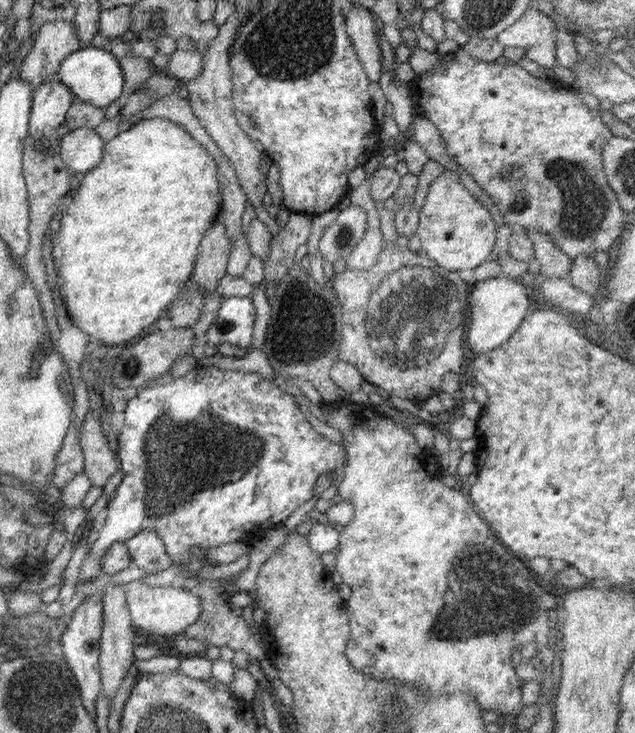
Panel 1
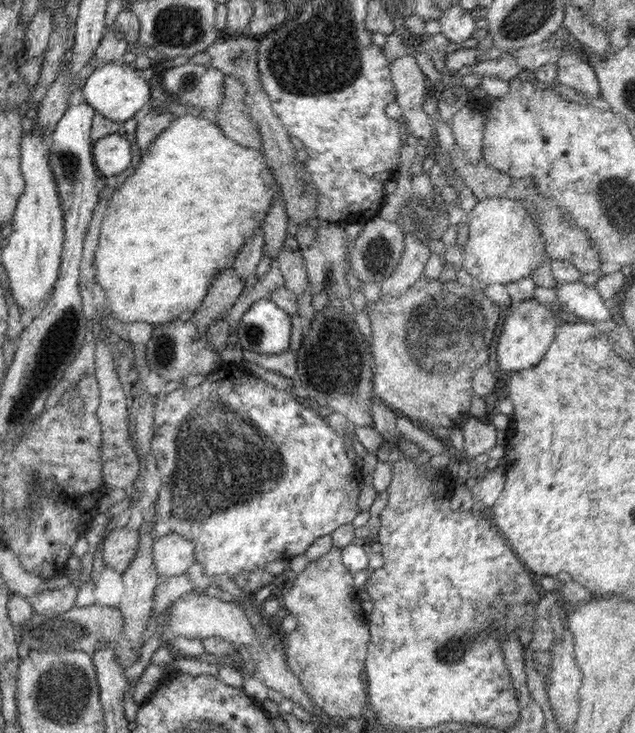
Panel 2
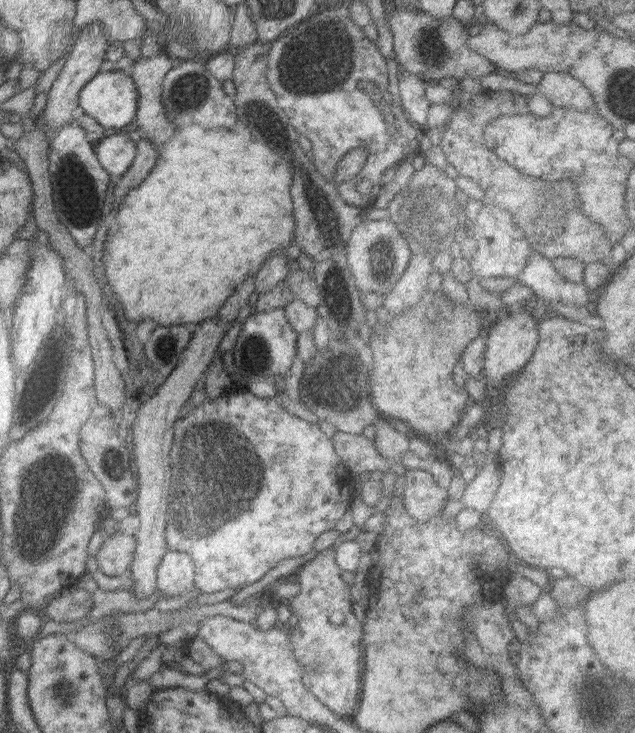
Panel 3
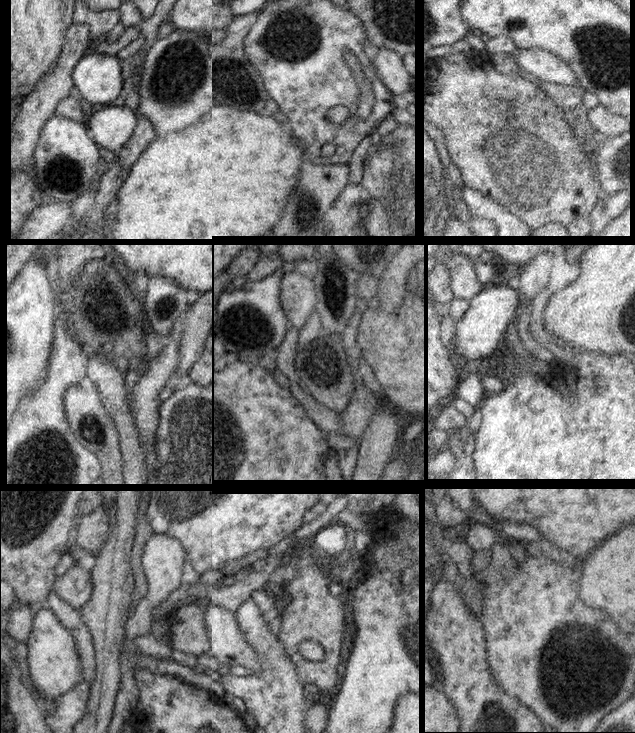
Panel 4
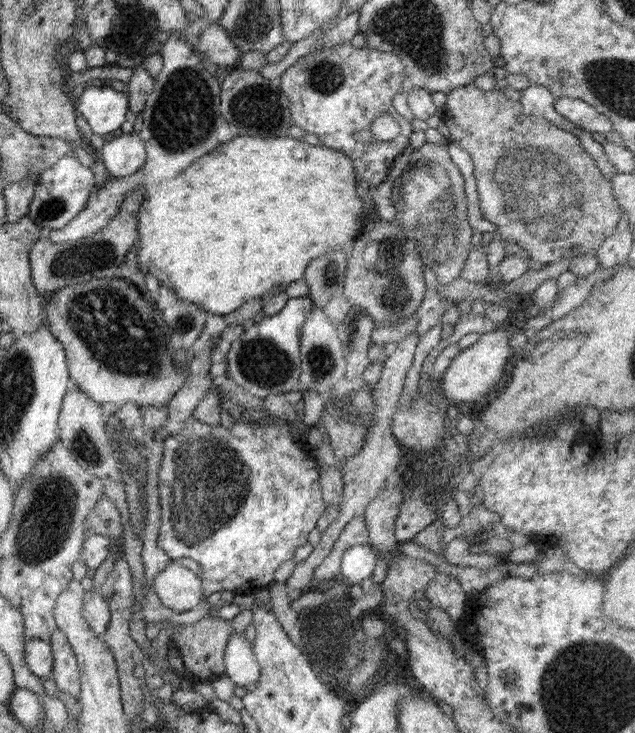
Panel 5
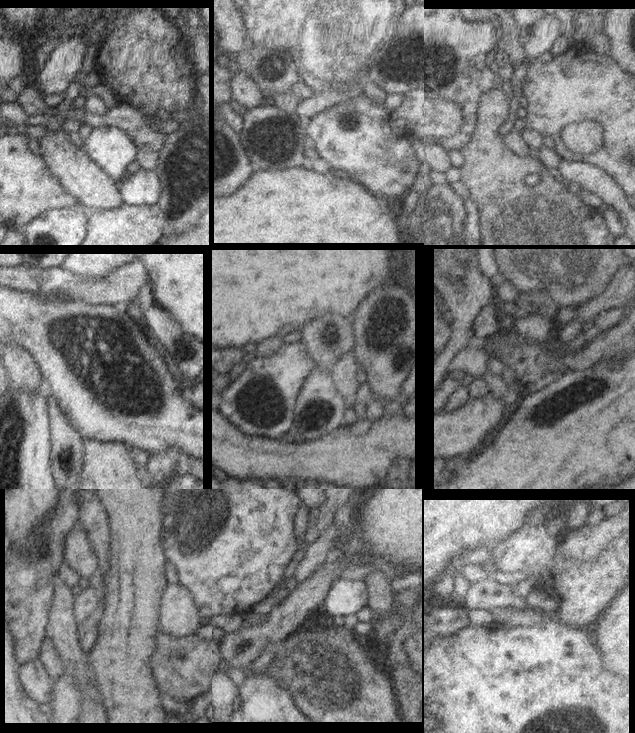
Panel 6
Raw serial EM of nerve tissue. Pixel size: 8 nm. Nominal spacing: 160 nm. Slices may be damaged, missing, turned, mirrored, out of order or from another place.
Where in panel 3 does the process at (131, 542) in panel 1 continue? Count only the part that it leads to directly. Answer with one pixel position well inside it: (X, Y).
(176, 573)

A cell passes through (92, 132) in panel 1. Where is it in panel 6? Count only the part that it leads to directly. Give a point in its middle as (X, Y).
(141, 189)

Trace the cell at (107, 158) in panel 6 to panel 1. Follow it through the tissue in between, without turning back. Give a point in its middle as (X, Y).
(93, 75)

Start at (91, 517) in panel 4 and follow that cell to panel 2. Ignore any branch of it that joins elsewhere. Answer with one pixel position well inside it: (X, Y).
(120, 548)

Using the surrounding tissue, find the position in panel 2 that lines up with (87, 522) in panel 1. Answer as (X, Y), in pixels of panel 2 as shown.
(108, 516)

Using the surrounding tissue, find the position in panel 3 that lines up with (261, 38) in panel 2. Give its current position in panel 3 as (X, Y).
(266, 39)

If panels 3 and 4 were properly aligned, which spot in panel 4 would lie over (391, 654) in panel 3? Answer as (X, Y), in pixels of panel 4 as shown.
(374, 635)

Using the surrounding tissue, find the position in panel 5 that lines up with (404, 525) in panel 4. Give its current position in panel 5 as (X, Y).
(422, 545)

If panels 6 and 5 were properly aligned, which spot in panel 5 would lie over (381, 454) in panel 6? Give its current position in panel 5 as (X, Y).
(392, 407)

